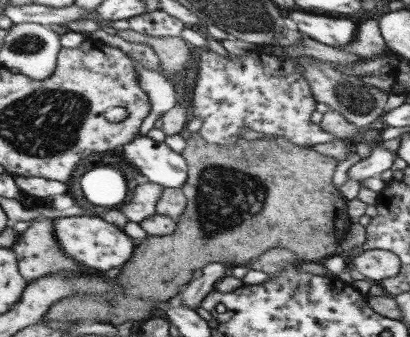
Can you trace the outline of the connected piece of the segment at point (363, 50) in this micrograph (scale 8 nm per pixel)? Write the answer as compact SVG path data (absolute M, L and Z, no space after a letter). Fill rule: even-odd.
M370 18L357 26L354 39L350 43L335 48L354 53L354 55L362 58L383 56L390 52L381 38L377 20L374 18Z

